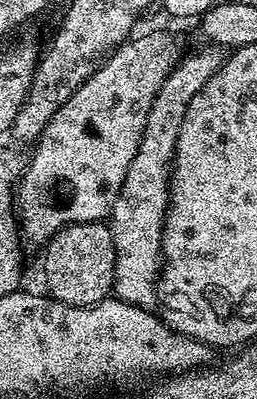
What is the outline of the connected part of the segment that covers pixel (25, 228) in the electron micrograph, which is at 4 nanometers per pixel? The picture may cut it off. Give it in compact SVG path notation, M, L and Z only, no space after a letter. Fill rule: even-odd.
M154 30L151 34L123 41L95 69L94 75L80 84L76 92L72 92L70 99L58 109L56 116L52 116L38 137L33 147L34 155L16 182L20 234L27 243L45 244L56 231L63 230L66 226L77 222L100 222L109 215L124 184L124 176L128 176L128 164L132 164L132 156L136 156L140 148L140 136L144 132L152 100L156 100L156 92L160 92L164 80L168 80L179 61L177 40L162 30Z

